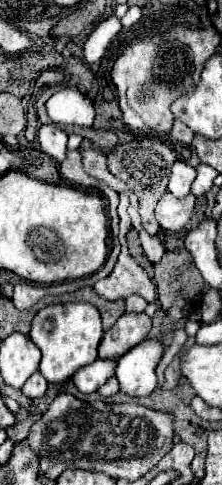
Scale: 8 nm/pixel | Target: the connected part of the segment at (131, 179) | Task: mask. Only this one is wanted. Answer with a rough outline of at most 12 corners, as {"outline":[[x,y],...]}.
{"outline":[[150,135],[116,145],[108,169],[140,199],[148,233],[174,151]]}

